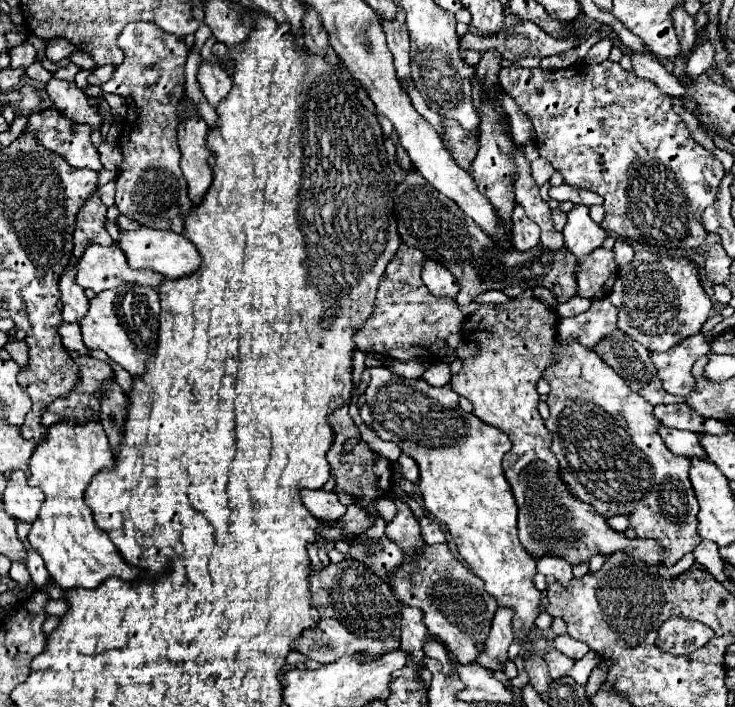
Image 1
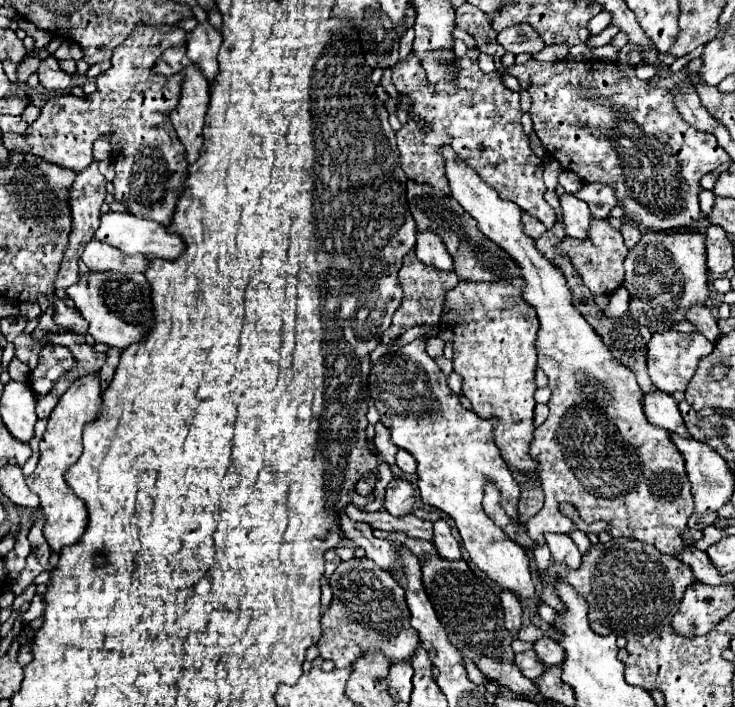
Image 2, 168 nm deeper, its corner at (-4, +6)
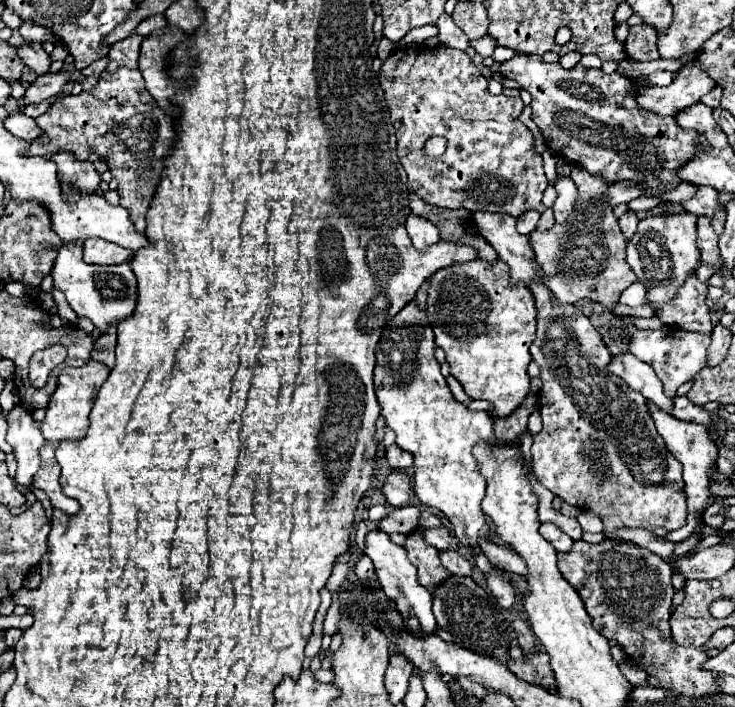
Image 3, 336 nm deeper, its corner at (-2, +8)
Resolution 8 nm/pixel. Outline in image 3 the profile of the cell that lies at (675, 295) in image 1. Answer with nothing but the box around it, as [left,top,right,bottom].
[626,212,700,308]

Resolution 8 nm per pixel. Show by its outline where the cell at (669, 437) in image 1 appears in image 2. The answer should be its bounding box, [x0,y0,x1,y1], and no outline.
[644,392,692,438]

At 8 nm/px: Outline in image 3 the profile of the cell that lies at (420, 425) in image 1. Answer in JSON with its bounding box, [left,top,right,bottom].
[374,300,494,548]

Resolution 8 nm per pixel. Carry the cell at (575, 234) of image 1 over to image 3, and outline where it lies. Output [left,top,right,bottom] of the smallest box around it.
[552,176,578,224]

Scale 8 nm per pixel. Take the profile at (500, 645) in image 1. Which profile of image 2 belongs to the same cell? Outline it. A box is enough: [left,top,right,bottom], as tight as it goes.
[500,592,522,634]

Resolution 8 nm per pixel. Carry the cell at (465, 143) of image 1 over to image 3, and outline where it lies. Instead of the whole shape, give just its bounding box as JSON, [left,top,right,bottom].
[378,44,548,216]

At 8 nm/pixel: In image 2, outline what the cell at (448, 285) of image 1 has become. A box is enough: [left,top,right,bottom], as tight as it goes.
[416,232,452,270]

